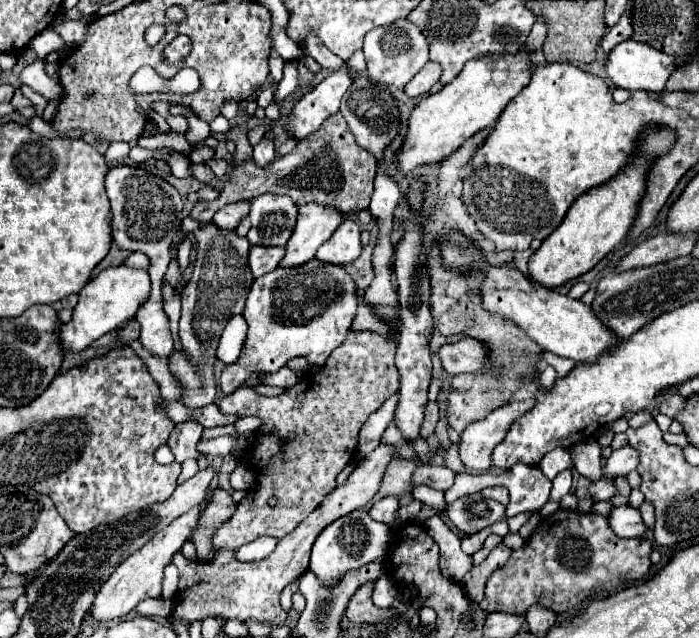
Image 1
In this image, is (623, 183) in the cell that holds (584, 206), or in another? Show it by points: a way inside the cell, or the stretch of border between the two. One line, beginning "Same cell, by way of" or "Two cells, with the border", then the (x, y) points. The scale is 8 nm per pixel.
Same cell, by way of (604, 192)

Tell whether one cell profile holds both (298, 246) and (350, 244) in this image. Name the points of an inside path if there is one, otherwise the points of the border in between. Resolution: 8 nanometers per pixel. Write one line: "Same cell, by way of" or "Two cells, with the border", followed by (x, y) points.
Two cells, with the border (316, 257), (318, 248), (326, 240), (330, 239), (330, 236), (334, 234), (336, 228), (345, 220), (346, 216)

